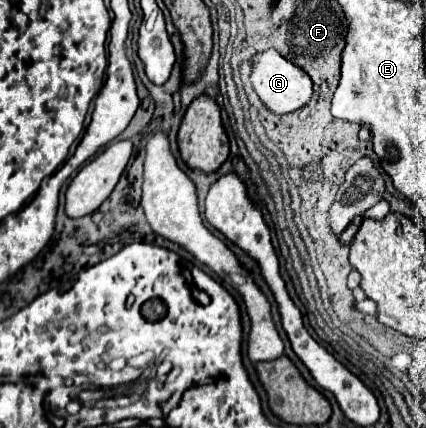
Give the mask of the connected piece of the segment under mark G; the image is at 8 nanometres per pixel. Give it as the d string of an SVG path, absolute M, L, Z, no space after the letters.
M266 50L266 52L260 52L254 56L250 82L252 82L252 88L256 90L258 98L274 114L290 114L290 112L298 110L300 106L304 106L312 96L310 76L302 68L292 66L292 62L282 58L278 50Z

